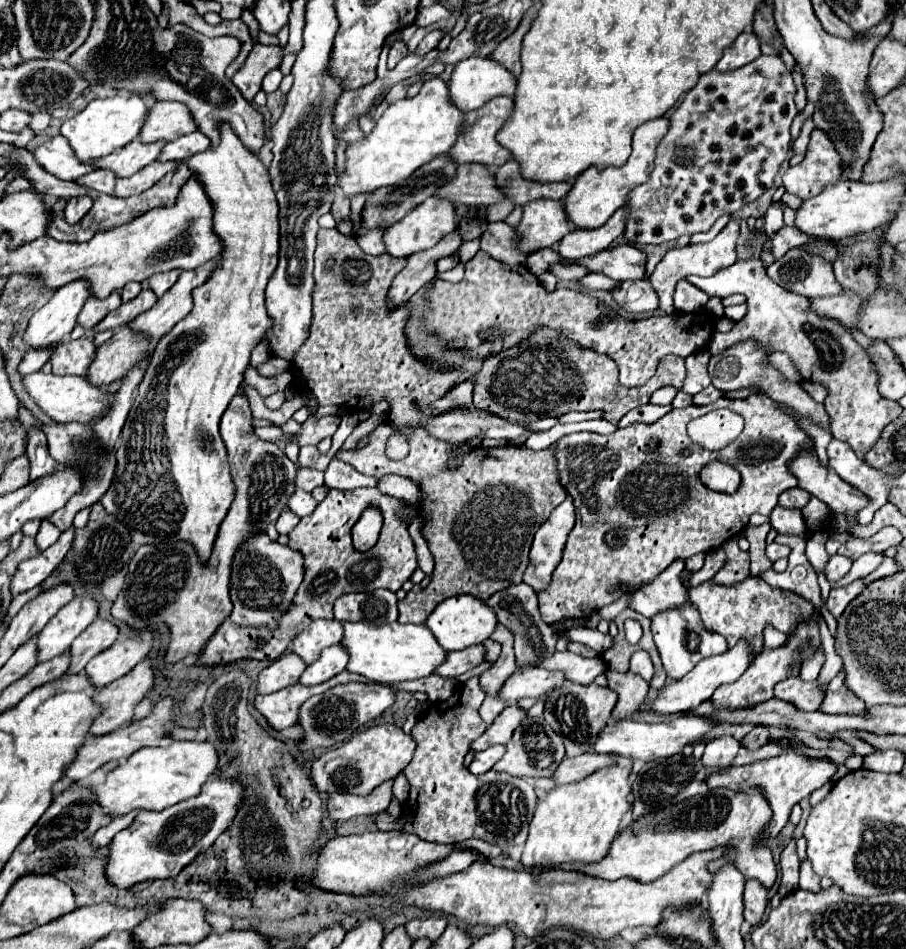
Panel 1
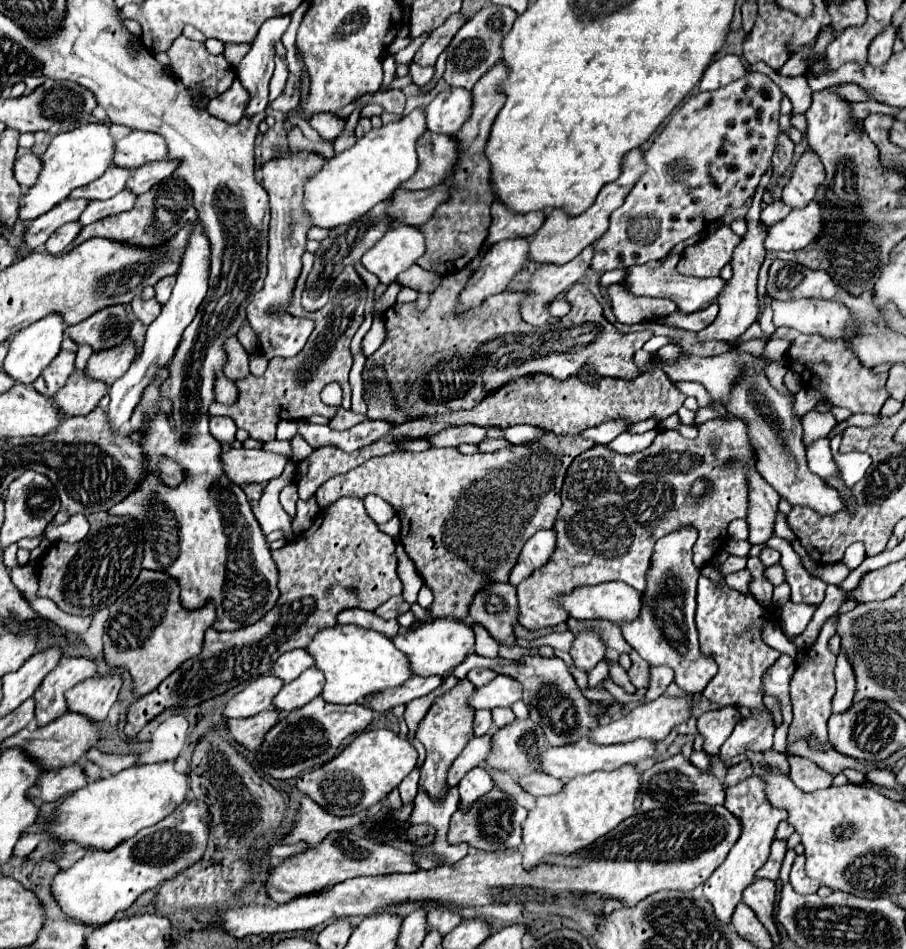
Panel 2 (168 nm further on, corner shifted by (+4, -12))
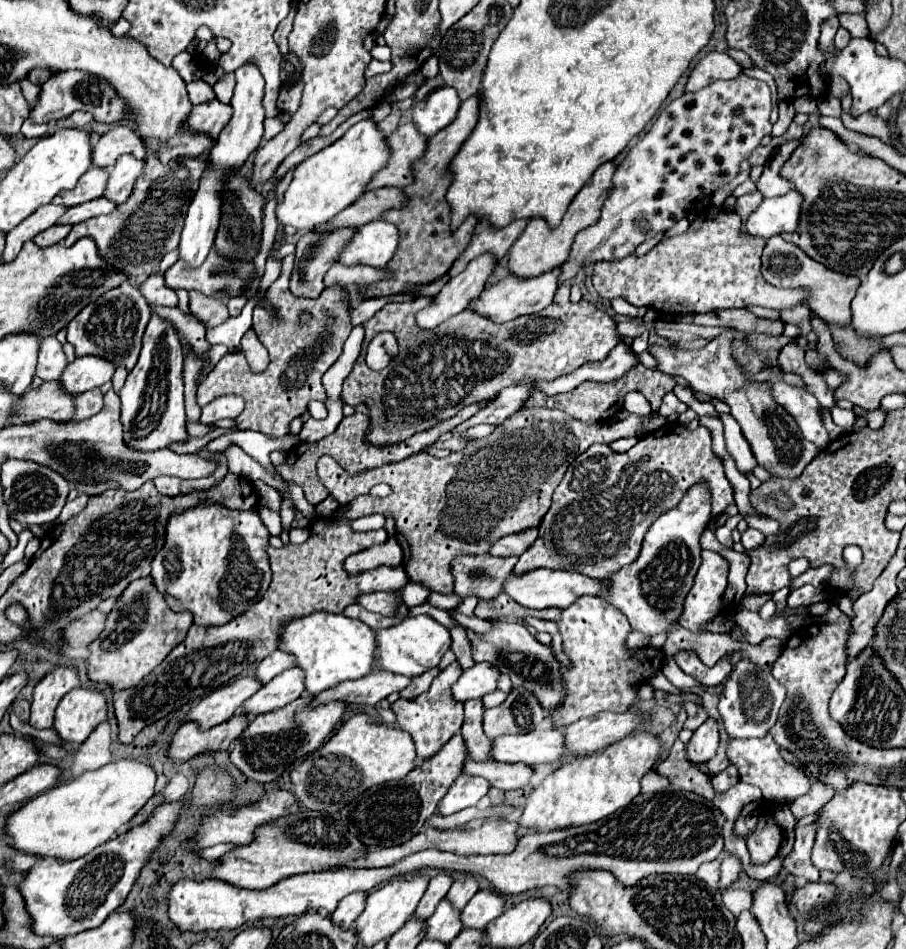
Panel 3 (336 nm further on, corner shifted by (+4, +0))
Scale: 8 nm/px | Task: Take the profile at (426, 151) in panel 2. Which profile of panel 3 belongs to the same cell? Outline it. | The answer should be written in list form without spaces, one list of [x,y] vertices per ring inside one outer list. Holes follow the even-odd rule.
[[[403,124],[389,136],[389,144],[393,150],[391,164],[375,174],[375,180],[371,180],[371,188],[367,190],[381,186],[405,188],[415,180],[413,164],[423,158],[423,152],[427,150],[427,138],[419,134],[415,124]]]

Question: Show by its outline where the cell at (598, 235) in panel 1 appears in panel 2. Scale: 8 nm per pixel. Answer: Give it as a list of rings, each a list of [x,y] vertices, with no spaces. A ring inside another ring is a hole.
[[[587,246],[577,258],[573,258],[563,266],[555,266],[555,264],[539,266],[529,280],[529,288],[525,290],[525,300],[519,308],[521,318],[533,326],[559,322],[560,319],[549,316],[547,308],[557,298],[557,294],[569,290],[585,274],[591,256],[593,256],[593,248]]]

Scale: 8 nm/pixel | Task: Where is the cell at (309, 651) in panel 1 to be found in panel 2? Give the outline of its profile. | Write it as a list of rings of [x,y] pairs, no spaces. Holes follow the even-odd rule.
[[[299,648],[299,650],[285,652],[283,656],[279,656],[279,660],[273,664],[273,674],[279,680],[283,680],[285,684],[289,684],[291,680],[295,680],[301,672],[305,672],[311,666],[313,666],[311,654],[303,648]]]

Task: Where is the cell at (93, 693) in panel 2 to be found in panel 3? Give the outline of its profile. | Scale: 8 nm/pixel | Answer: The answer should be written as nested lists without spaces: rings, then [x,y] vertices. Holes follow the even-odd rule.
[[[73,688],[63,696],[55,712],[55,730],[67,742],[83,744],[87,736],[107,718],[107,700],[103,692]]]

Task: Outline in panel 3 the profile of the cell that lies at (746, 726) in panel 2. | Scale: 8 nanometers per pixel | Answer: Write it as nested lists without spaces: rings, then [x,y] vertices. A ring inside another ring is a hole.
[[[745,658],[733,666],[733,672],[723,686],[723,696],[719,700],[719,714],[731,738],[735,740],[763,738],[775,726],[783,700],[785,700],[783,686],[771,676],[771,672],[761,670],[751,660]]]

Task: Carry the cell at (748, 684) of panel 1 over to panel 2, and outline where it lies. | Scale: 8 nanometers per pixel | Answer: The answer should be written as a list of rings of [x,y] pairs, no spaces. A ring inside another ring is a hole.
[[[725,706],[721,710],[715,712],[705,712],[699,722],[699,734],[703,736],[703,752],[707,756],[715,756],[719,754],[721,744],[729,738],[729,734],[733,732],[733,726],[739,722],[741,714],[737,712],[735,706]]]

